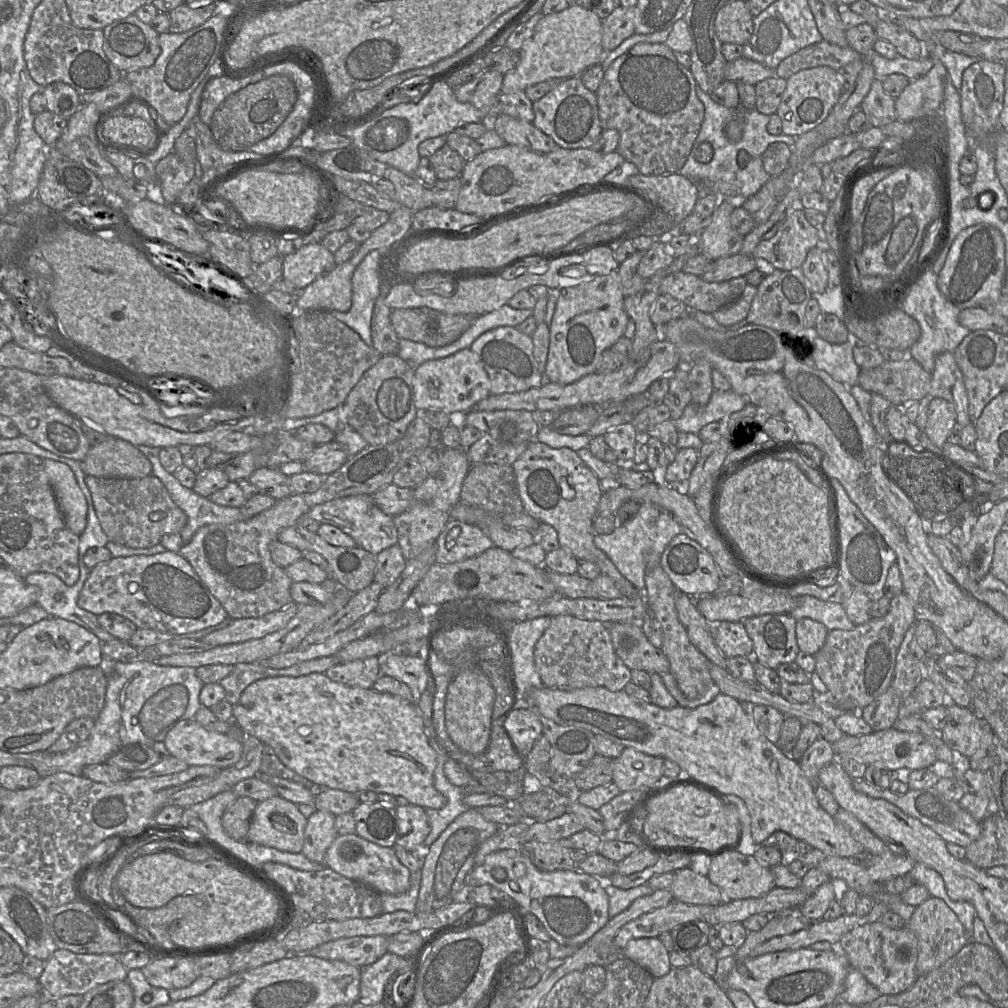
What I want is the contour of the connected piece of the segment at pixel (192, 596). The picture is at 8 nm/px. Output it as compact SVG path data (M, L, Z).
M166 550L154 555L112 557L94 566L79 593L78 605L95 615L115 613L133 622L137 628L153 629L168 634L186 634L217 625L230 617L192 565L179 552Z

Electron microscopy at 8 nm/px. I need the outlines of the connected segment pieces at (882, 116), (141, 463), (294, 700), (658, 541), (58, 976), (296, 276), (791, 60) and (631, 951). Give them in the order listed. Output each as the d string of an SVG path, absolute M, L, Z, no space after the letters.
M875 78L863 99L860 109L868 117L872 127L880 127L896 120L895 99L883 89L882 81Z
M106 437L106 440L91 446L82 463L86 475L103 478L142 478L152 474L152 464L148 458L130 442L117 438Z
M324 672L311 673L304 676L277 676L254 681L242 692L238 702L233 706L235 723L247 735L258 738L265 746L271 747L281 762L289 769L307 778L319 787L329 787L350 793L373 791L405 798L410 804L418 805L424 809L441 809L447 799L434 786L434 771L437 767L437 754L430 746L423 718L416 705L399 696L379 692L373 688L361 688L331 680Z
M643 502L638 513L611 534L595 534L594 543L609 557L618 571L645 595L646 573L660 565L663 551L680 533L681 526L670 512L651 502Z
M57 948L45 966L38 981L45 997L61 998L68 995L84 995L98 985L110 981L126 980L128 970L119 960L118 955L78 954Z
M308 242L296 253L283 258L283 278L297 289L303 290L316 278L325 275L336 266L334 253L321 242Z
M822 40L786 57L774 71L775 75L787 80L800 70L818 66L828 66L837 71L855 59L862 57L849 46L841 47Z
M658 937L631 939L623 955L645 968L653 978L665 976L672 968L669 953Z

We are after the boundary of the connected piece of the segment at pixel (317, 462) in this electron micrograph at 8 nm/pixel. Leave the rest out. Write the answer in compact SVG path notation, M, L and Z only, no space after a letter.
M336 440L316 445L312 453L304 459L307 472L326 477L339 469L349 458L345 448Z

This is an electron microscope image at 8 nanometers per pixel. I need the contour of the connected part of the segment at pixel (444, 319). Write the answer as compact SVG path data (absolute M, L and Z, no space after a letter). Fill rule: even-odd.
M428 307L391 309L390 321L399 338L442 347L457 340L479 315L447 314Z

